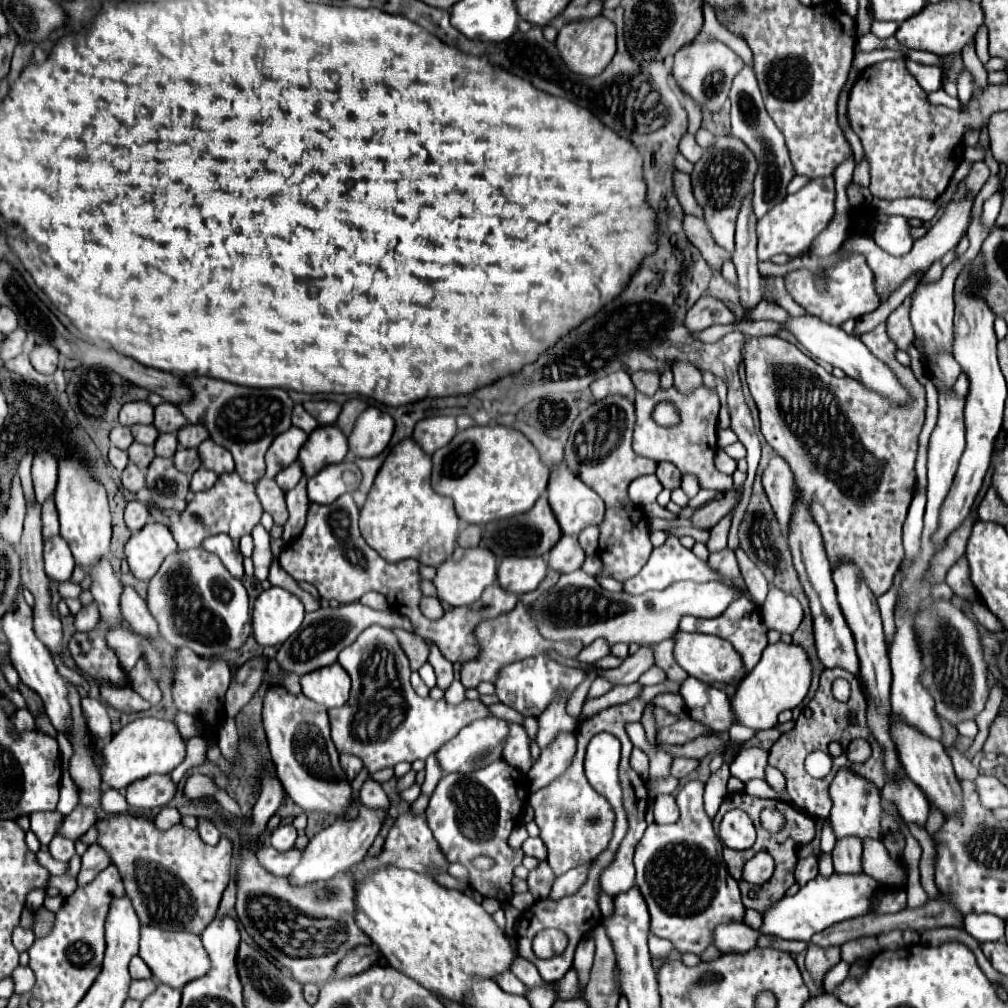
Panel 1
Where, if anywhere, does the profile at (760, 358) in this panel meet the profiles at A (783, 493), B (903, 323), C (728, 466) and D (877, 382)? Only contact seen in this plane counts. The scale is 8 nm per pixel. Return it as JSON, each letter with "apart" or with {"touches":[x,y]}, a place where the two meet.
{"A":{"touches":[791,473]},"B":{"touches":[890,337]},"C":"apart","D":{"touches":[893,373]}}

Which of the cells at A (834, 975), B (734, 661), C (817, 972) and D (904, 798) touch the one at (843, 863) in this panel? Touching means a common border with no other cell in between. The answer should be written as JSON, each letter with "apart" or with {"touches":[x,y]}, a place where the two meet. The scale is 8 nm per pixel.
{"A":"apart","B":"apart","C":"apart","D":"apart"}

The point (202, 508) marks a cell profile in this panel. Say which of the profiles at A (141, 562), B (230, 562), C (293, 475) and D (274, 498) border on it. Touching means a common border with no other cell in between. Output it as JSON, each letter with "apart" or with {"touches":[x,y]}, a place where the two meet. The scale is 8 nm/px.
{"A":{"touches":[173,537]},"B":{"touches":[219,534]},"C":"apart","D":{"touches":[258,498]}}

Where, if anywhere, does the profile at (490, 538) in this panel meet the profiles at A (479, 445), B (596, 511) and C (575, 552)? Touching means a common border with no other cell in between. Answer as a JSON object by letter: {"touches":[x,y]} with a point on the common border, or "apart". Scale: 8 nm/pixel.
{"A":{"touches":[517,514]},"B":{"touches":[553,513]},"C":{"touches":[553,546]}}

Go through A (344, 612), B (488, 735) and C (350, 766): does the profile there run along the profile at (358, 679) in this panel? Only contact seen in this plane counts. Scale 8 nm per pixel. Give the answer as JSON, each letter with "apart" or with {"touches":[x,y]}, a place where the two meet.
{"A":{"touches":[360,633]},"B":{"touches":[460,730]},"C":{"touches":[355,755]}}

